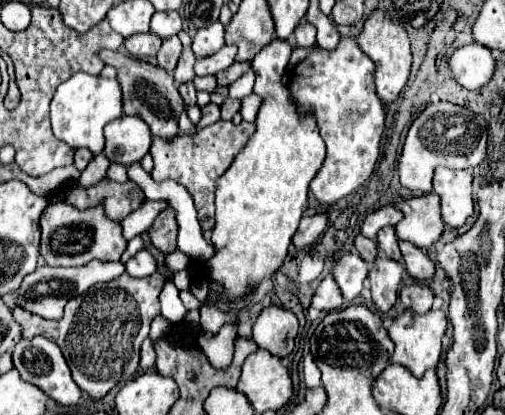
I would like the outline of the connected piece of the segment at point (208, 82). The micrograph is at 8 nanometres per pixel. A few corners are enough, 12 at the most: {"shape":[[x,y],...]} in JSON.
{"shape":[[213,75],[196,76],[193,83],[197,91],[212,93],[217,87]]}

